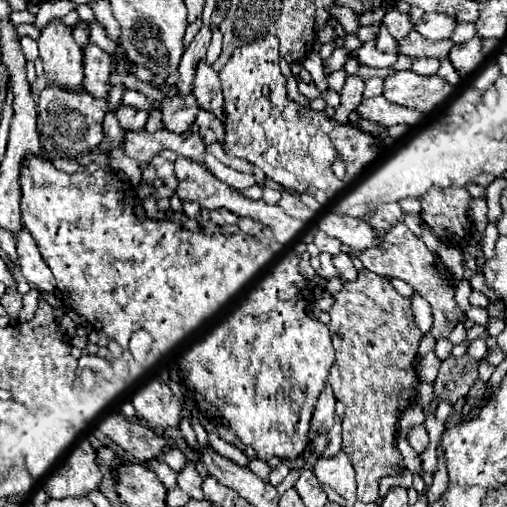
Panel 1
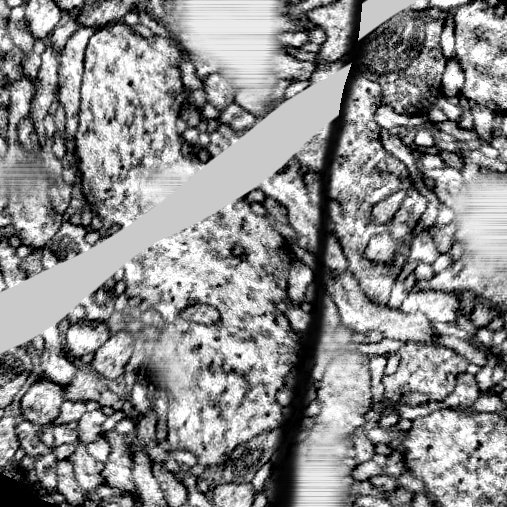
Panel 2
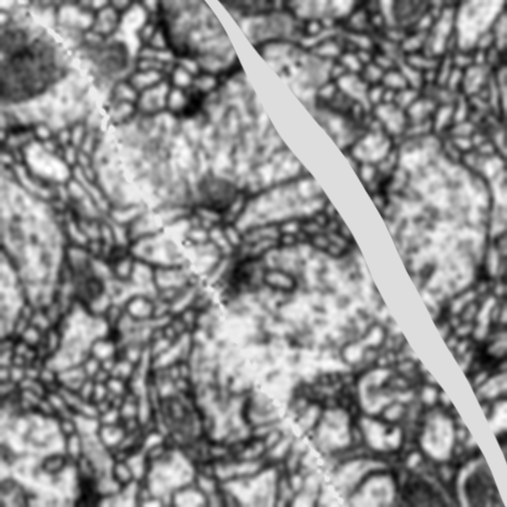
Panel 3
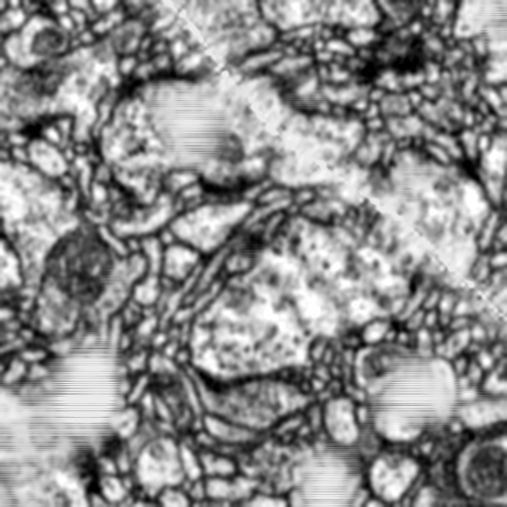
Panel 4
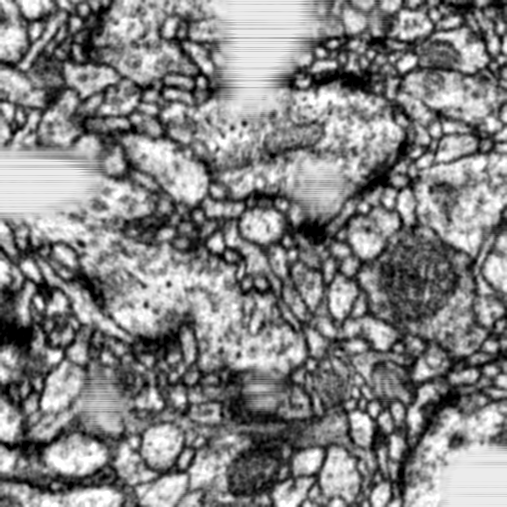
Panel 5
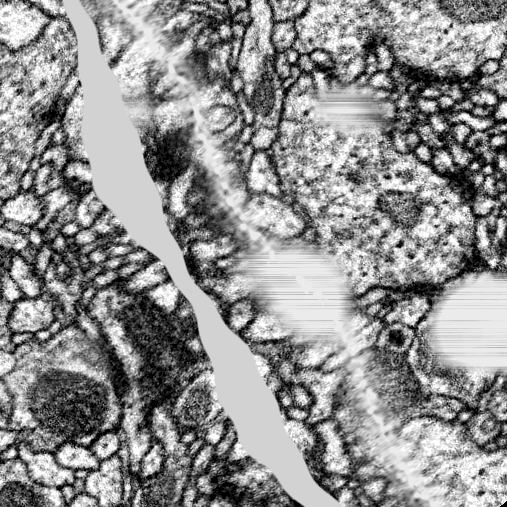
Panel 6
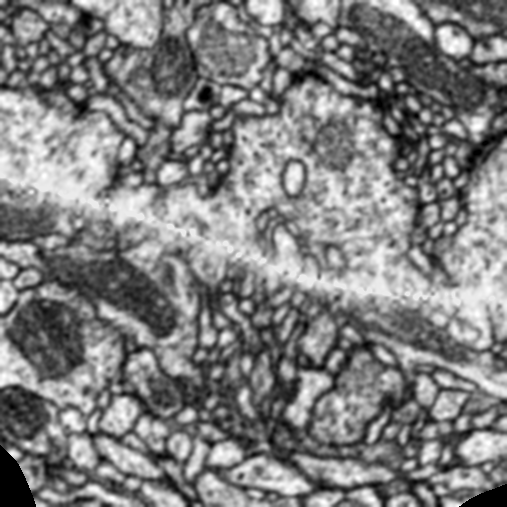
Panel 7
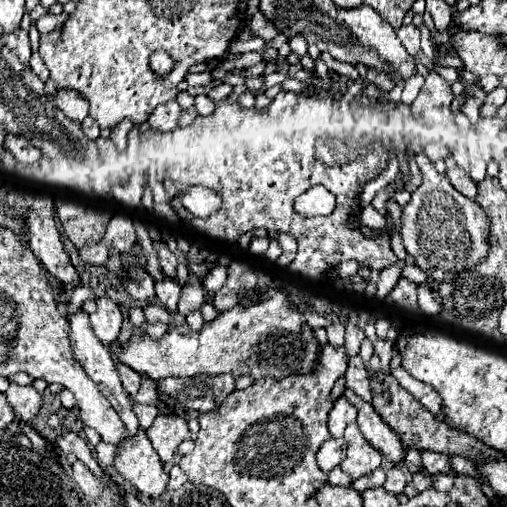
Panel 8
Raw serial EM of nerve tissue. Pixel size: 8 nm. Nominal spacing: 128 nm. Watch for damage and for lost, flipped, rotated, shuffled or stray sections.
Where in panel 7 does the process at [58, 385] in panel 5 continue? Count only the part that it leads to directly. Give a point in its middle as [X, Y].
[229, 452]

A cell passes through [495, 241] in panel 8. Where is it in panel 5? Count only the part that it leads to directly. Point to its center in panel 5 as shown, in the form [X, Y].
[423, 290]

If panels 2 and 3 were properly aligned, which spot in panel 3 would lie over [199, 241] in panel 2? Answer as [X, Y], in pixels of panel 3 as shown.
[323, 304]

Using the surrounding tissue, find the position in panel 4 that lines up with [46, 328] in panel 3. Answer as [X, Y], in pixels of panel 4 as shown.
[42, 306]

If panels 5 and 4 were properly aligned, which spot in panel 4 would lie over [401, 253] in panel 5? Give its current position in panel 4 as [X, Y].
[91, 250]

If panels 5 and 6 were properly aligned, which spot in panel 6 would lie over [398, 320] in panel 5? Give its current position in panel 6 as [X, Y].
[326, 403]

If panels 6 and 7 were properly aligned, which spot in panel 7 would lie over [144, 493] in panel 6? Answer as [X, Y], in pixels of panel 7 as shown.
[1, 233]

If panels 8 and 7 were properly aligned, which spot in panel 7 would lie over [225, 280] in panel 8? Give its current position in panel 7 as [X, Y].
[222, 297]

